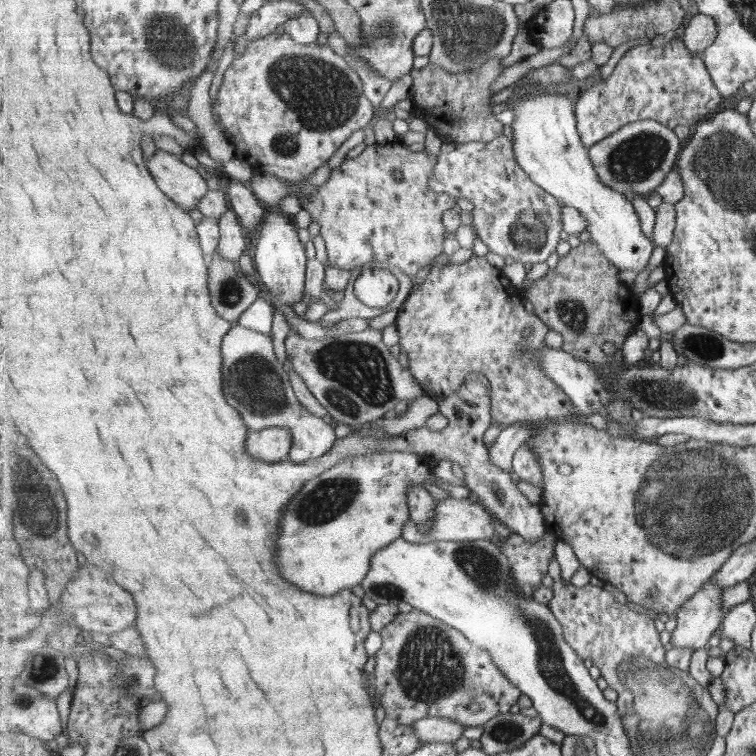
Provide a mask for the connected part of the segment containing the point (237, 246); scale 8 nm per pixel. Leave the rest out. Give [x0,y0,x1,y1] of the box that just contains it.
[218,209,248,262]

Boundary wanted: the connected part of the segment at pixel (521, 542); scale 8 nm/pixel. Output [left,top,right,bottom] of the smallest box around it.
[501,532,557,597]

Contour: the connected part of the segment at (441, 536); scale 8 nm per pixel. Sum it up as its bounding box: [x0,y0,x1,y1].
[403,495,497,543]

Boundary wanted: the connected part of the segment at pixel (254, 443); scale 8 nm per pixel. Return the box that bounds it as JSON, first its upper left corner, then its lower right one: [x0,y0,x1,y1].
[247,426,293,463]

